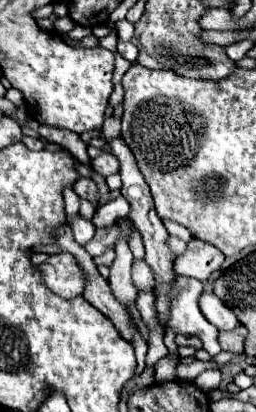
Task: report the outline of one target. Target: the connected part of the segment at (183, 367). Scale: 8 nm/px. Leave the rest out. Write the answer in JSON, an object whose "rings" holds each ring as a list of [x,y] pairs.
{"rings":[[[196,360],[191,364],[179,363],[176,368],[177,379],[181,381],[191,382],[198,374],[207,369],[220,369],[220,366],[212,361]]]}

